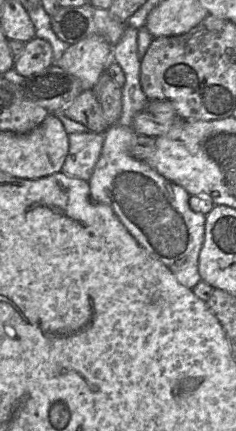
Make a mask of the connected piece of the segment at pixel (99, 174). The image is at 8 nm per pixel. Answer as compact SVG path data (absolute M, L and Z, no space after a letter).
M126 25L121 40L112 50L111 59L120 65L126 78L122 87L122 114L119 121L111 125L104 133L101 154L88 181L90 194L95 202L110 206L129 233L149 255L161 261L182 285L192 289L202 280L198 271L198 259L204 242L206 215L194 212L190 208L191 195L183 187L163 177L146 161L137 160L130 154L131 142L136 135L133 129L134 117L145 110L149 102L140 82L141 59L138 56L137 36L138 30Z

